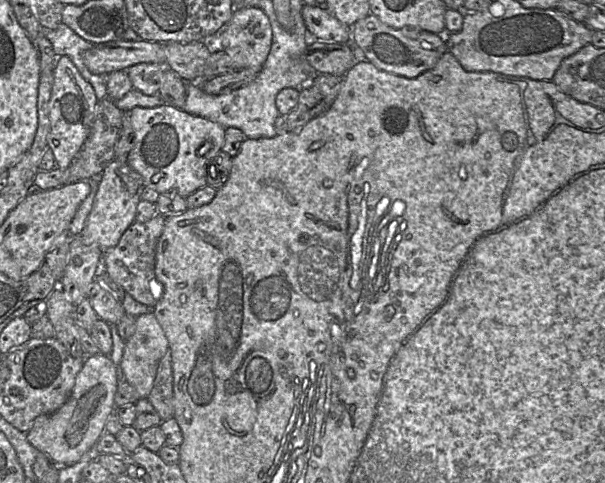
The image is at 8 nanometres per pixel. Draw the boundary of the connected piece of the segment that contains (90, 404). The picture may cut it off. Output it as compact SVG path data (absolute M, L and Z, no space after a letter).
M108 355L86 357L67 401L54 413L35 418L26 434L28 442L59 466L76 463L89 449L95 447L105 432L106 420L116 408L114 396L118 383L118 370Z

